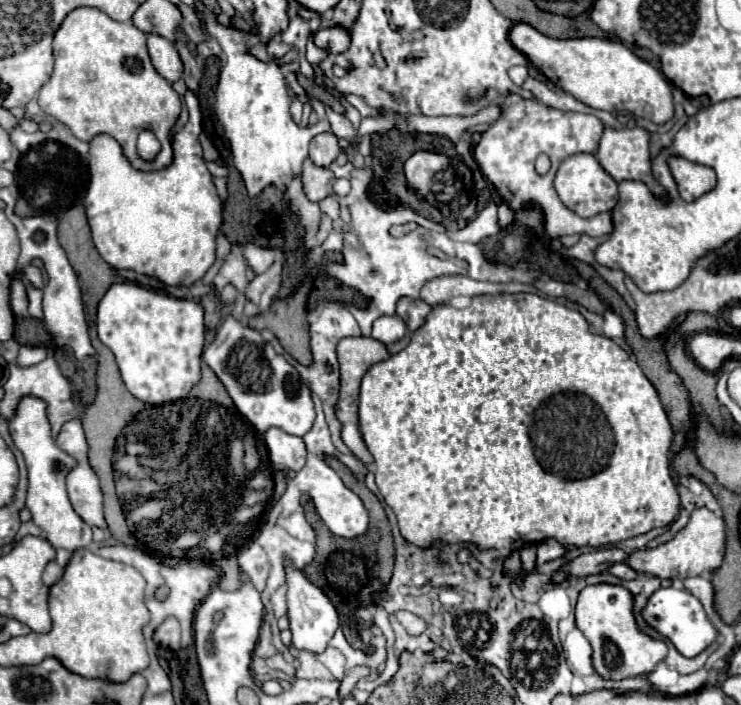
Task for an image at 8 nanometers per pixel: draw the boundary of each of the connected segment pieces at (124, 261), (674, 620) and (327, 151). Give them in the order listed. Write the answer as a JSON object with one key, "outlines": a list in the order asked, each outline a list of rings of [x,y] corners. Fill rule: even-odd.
{"outlines":[[[[187,93],[185,95],[187,99],[187,107],[189,107],[189,121],[185,123],[185,127],[181,131],[177,131],[173,135],[173,161],[171,165],[167,165],[165,169],[159,169],[159,171],[139,171],[135,169],[129,159],[125,157],[123,153],[123,147],[107,133],[101,133],[97,137],[91,139],[89,143],[89,187],[87,187],[87,193],[85,193],[85,199],[83,199],[83,205],[86,211],[87,219],[89,219],[89,227],[91,227],[91,233],[93,233],[93,243],[97,247],[97,251],[101,253],[101,257],[115,269],[131,269],[135,273],[141,273],[141,275],[147,275],[147,277],[153,277],[157,281],[161,281],[163,285],[175,285],[175,287],[191,287],[195,281],[199,281],[207,269],[215,263],[215,239],[217,239],[217,233],[219,233],[219,227],[223,223],[223,201],[221,197],[217,195],[217,189],[213,185],[213,177],[203,161],[203,153],[201,153],[201,145],[197,141],[199,133],[201,133],[201,109],[199,109],[199,101],[193,93]]],[[[675,587],[659,589],[649,599],[649,605],[645,607],[643,617],[653,629],[657,629],[661,635],[671,639],[675,649],[685,657],[699,655],[703,649],[707,649],[719,637],[719,631],[707,619],[701,601],[695,595],[691,595],[689,591],[685,591],[685,589],[675,589]]],[[[327,131],[327,133],[319,133],[311,139],[311,145],[309,145],[309,157],[313,159],[315,165],[331,165],[337,155],[341,153],[341,147],[337,145],[337,135]]]]}

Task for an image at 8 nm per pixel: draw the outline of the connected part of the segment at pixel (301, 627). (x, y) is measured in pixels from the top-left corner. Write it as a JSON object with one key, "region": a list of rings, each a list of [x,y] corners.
{"region":[[[287,567],[287,605],[289,605],[289,623],[291,623],[291,633],[293,633],[293,647],[303,649],[309,653],[323,653],[333,637],[333,633],[339,627],[339,615],[329,601],[329,597],[315,587],[313,583],[307,581],[307,577],[293,567]]]}

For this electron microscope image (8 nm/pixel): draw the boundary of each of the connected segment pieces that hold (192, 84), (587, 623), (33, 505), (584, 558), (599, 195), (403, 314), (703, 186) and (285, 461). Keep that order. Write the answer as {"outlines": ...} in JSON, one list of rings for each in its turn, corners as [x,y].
{"outlines":[[[[175,41],[175,45],[177,45],[177,51],[179,51],[181,61],[183,61],[183,65],[185,65],[185,85],[187,85],[189,91],[197,93],[197,91],[199,91],[199,81],[201,81],[201,75],[203,75],[203,73],[201,73],[201,69],[199,69],[195,57],[193,57],[191,51],[187,49],[187,45],[185,45],[183,41]]],[[[587,585],[577,599],[575,623],[593,647],[593,667],[605,679],[635,677],[651,671],[659,661],[667,657],[667,645],[661,639],[653,639],[643,633],[633,615],[633,593],[621,585]]],[[[35,397],[21,399],[15,417],[9,421],[9,433],[13,437],[15,447],[23,453],[29,469],[27,507],[33,515],[33,521],[45,531],[47,541],[55,549],[67,549],[67,551],[89,547],[93,543],[93,529],[75,513],[65,491],[65,473],[69,473],[69,469],[73,467],[73,457],[57,449],[45,415],[45,403]]],[[[611,547],[611,549],[597,549],[597,551],[589,551],[585,555],[575,557],[569,565],[561,567],[555,575],[553,581],[561,581],[563,577],[571,575],[571,577],[585,577],[585,575],[593,575],[593,573],[601,573],[607,571],[613,563],[617,561],[627,561],[627,553],[623,549]]],[[[577,153],[567,157],[555,175],[555,191],[559,199],[577,215],[593,217],[603,211],[611,211],[617,203],[617,183],[615,179],[599,165],[597,157],[591,153]]],[[[401,297],[397,301],[397,315],[407,323],[409,331],[417,331],[425,323],[425,319],[431,313],[431,309],[433,307],[429,303],[425,303],[423,299]]],[[[671,155],[667,163],[685,201],[693,201],[715,187],[715,171],[711,167],[687,161],[679,155]]],[[[277,427],[265,431],[265,443],[269,447],[269,457],[279,469],[295,469],[299,471],[305,465],[305,443],[301,437],[283,433]]]]}

